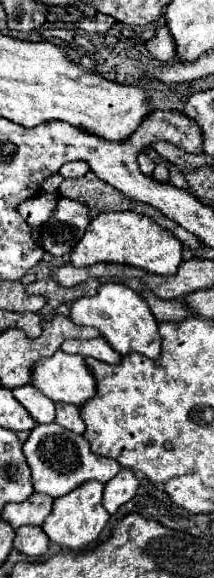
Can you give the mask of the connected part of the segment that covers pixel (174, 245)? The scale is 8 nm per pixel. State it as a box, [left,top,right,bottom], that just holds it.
[72,212,182,274]

